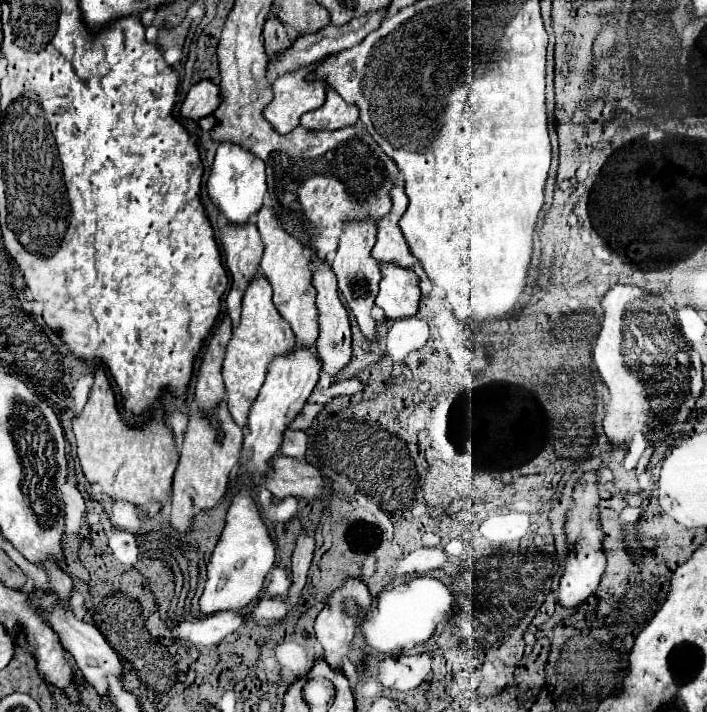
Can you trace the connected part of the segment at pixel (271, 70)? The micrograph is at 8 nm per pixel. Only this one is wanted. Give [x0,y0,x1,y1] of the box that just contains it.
[267,7,389,79]

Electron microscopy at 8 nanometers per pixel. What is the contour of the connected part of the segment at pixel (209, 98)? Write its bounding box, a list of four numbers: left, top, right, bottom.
[179,79,219,119]

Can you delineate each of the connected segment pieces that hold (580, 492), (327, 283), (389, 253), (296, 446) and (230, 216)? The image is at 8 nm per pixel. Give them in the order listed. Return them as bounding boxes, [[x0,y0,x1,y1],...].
[[559,473,605,609],[313,255,351,379],[373,181,417,269],[279,429,309,459],[207,143,267,225]]

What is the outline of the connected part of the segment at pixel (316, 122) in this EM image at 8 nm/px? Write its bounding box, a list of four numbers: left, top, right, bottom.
[301,87,359,129]

